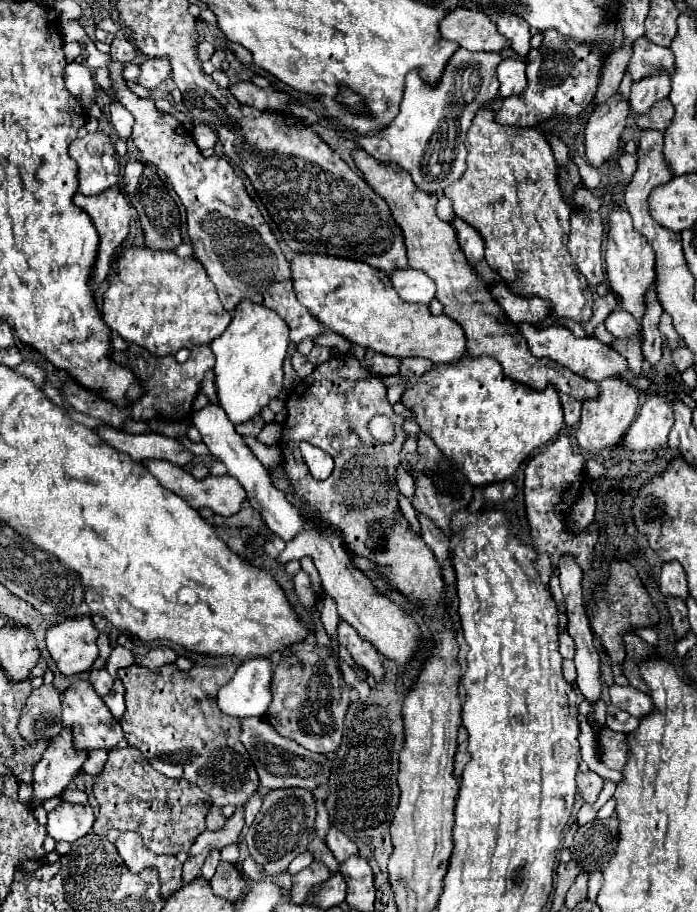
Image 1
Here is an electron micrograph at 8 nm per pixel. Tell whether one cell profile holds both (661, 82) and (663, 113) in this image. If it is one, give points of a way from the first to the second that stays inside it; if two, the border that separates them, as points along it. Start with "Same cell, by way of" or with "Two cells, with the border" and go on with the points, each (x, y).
Two cells, with the border (634, 116), (643, 116), (647, 113), (650, 113), (651, 107), (653, 107), (653, 105), (658, 104), (659, 101), (662, 101), (665, 97), (668, 96)

